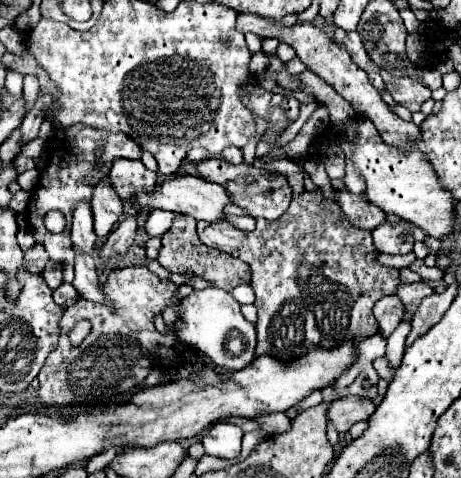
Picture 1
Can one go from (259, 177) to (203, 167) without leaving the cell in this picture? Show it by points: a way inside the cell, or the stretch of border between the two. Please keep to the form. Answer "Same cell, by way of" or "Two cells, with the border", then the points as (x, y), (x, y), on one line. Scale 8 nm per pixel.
Same cell, by way of (254, 173), (222, 175)

